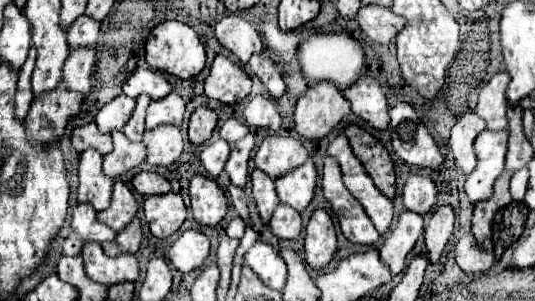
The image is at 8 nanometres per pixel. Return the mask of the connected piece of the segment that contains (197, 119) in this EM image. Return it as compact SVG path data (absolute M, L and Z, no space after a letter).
M205 106L195 108L195 112L189 118L189 140L193 144L205 142L211 136L215 126L217 126L217 112L215 110L205 108Z

